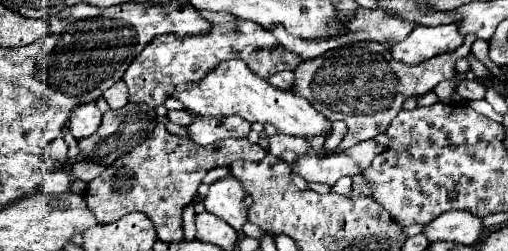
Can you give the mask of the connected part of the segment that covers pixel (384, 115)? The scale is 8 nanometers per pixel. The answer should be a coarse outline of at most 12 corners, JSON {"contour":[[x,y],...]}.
{"contour":[[477,37],[451,53],[397,63],[373,41],[295,69],[293,93],[349,133],[341,153],[375,139],[403,101],[457,75]]}

